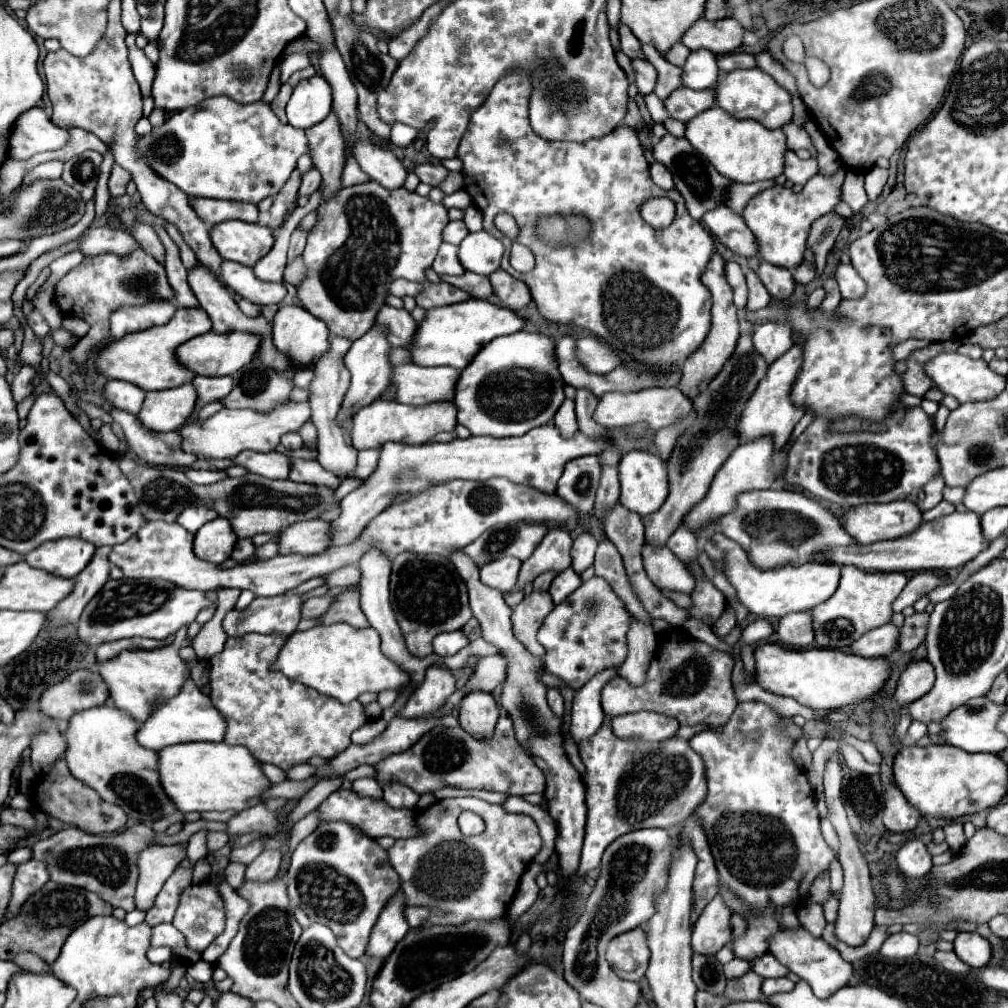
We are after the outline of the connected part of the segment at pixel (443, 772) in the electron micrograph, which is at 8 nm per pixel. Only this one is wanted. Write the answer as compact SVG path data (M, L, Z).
M510 717L498 719L496 731L490 739L476 739L476 737L468 735L468 731L464 731L462 727L448 729L448 727L436 725L432 731L422 735L422 739L418 739L410 749L402 751L402 753L388 755L386 759L382 759L376 765L376 769L378 769L378 775L376 775L378 781L394 779L394 781L400 781L400 783L412 787L416 793L436 791L440 787L460 787L460 789L498 791L498 793L506 793L506 795L526 795L526 793L544 793L544 787L546 787L544 773L536 767L534 759L528 755L528 751L524 751L524 747L516 739Z

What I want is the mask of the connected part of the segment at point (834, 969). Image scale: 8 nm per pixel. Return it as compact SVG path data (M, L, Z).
M802 927L798 931L782 931L782 933L774 935L770 941L770 953L782 965L786 965L792 973L796 973L800 979L804 979L812 987L816 997L828 997L828 995L836 993L838 989L846 987L854 975L852 963L844 961L834 947L830 947L822 939L812 937Z

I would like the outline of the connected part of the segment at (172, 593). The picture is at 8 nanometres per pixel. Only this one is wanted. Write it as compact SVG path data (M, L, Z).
M122 577L120 581L108 579L98 595L86 605L78 621L78 637L92 647L124 637L166 639L168 635L174 635L180 627L188 627L196 619L196 615L210 605L212 601L206 599L204 591L182 589L168 581L128 577Z

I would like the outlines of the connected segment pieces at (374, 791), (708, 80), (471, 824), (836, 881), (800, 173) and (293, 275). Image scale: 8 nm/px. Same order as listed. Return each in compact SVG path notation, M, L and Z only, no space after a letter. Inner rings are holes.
M374 777L356 779L356 781L352 783L352 789L354 789L358 795L364 795L364 797L374 797L374 799L380 799L380 797L382 797L382 789L380 789L380 785L376 783Z
M708 49L692 51L682 69L684 69L682 81L690 89L712 87L718 81L718 73L720 73L720 69L716 65L716 55Z
M464 811L458 817L458 827L460 827L462 835L476 835L476 833L484 831L484 821L476 813Z
M834 859L828 867L830 871L830 883L832 883L832 891L840 891L842 889L842 869L838 867L838 861Z
M794 151L786 153L786 165L784 165L784 175L788 177L788 181L792 181L794 185L804 185L810 177L814 177L818 173L818 163L816 159L808 159L802 161L794 155Z
M296 257L292 263L286 265L284 281L298 287L298 285L306 279L306 275L308 275L308 269L304 269L304 259L302 259L302 257Z

